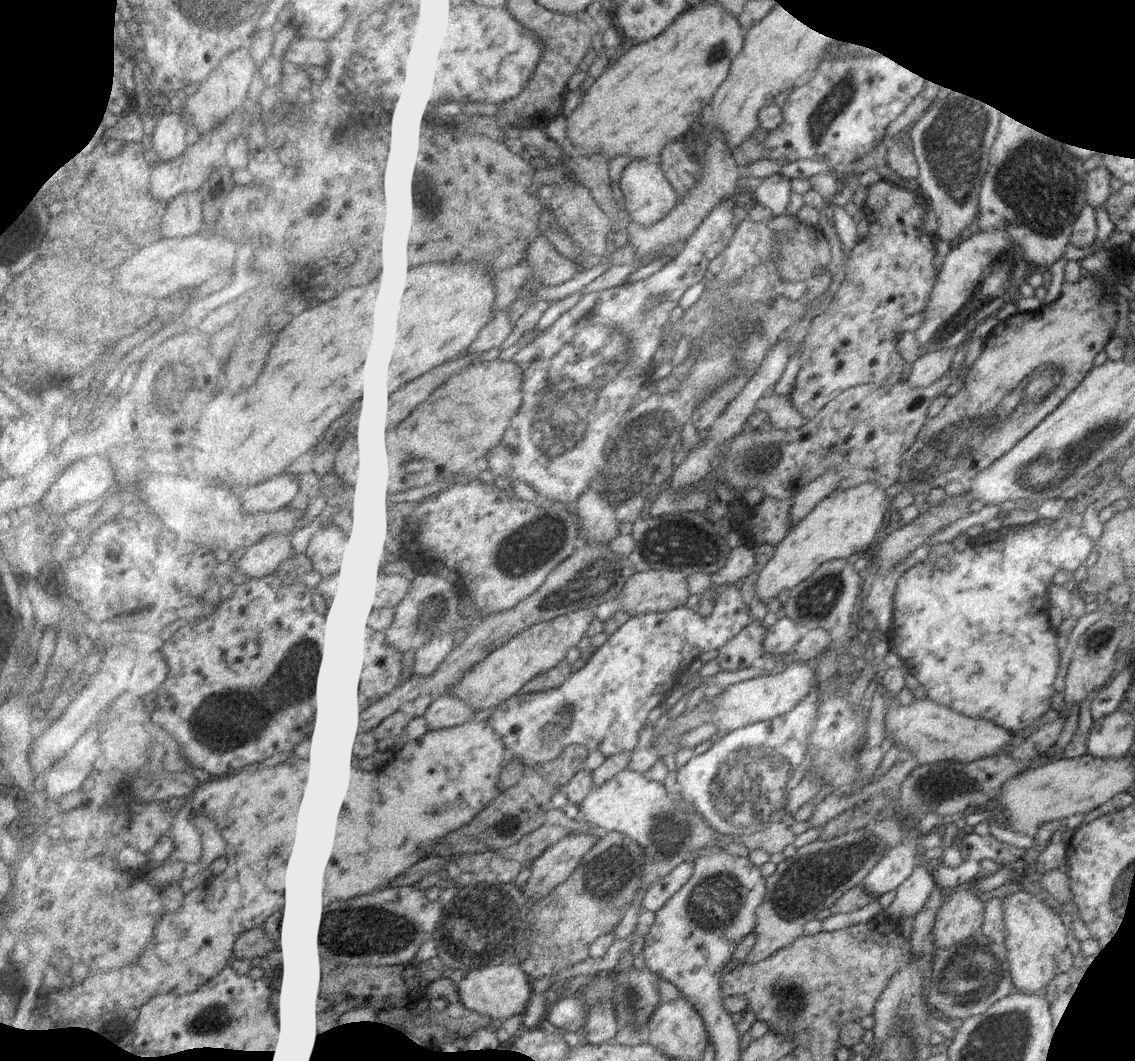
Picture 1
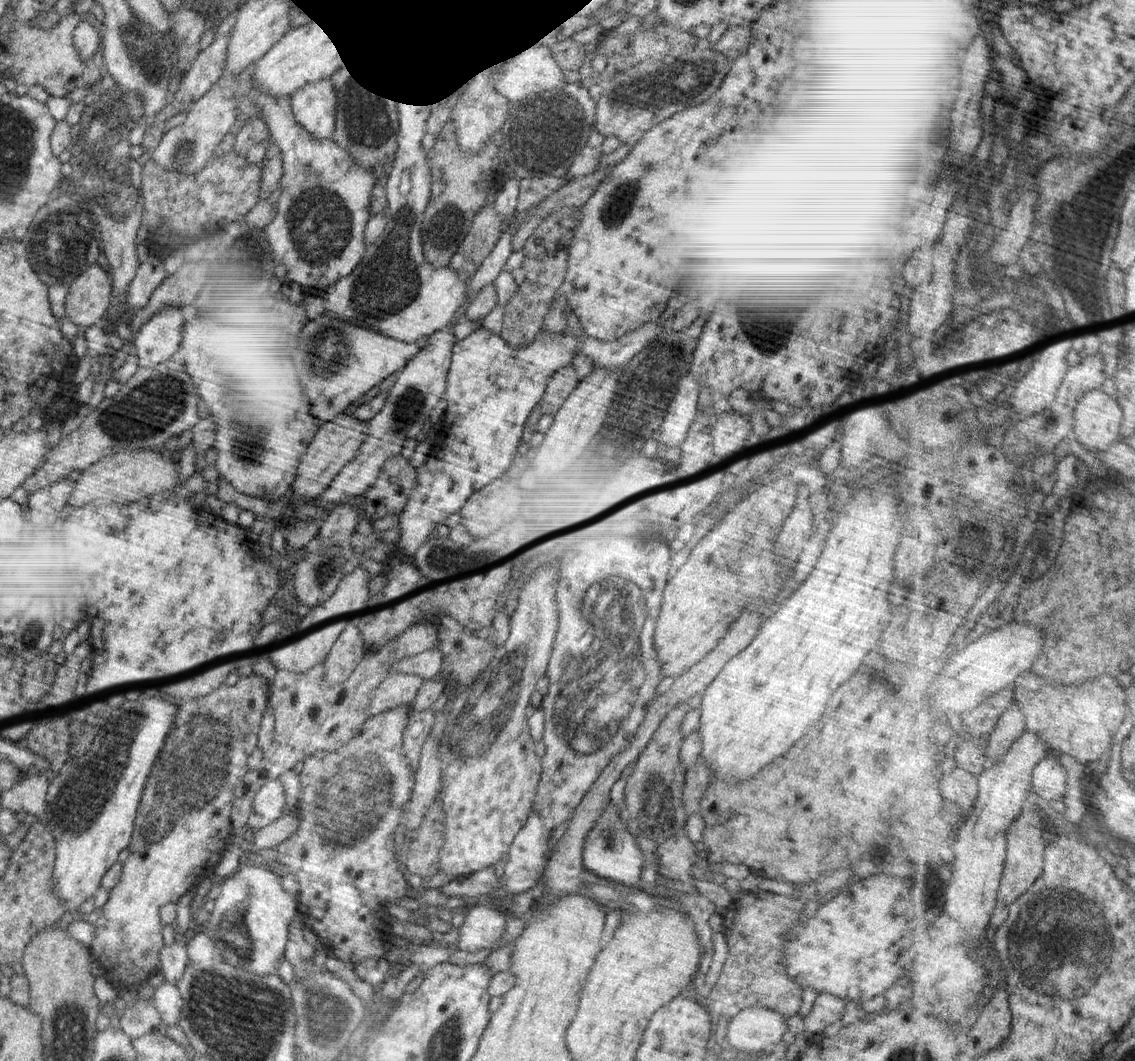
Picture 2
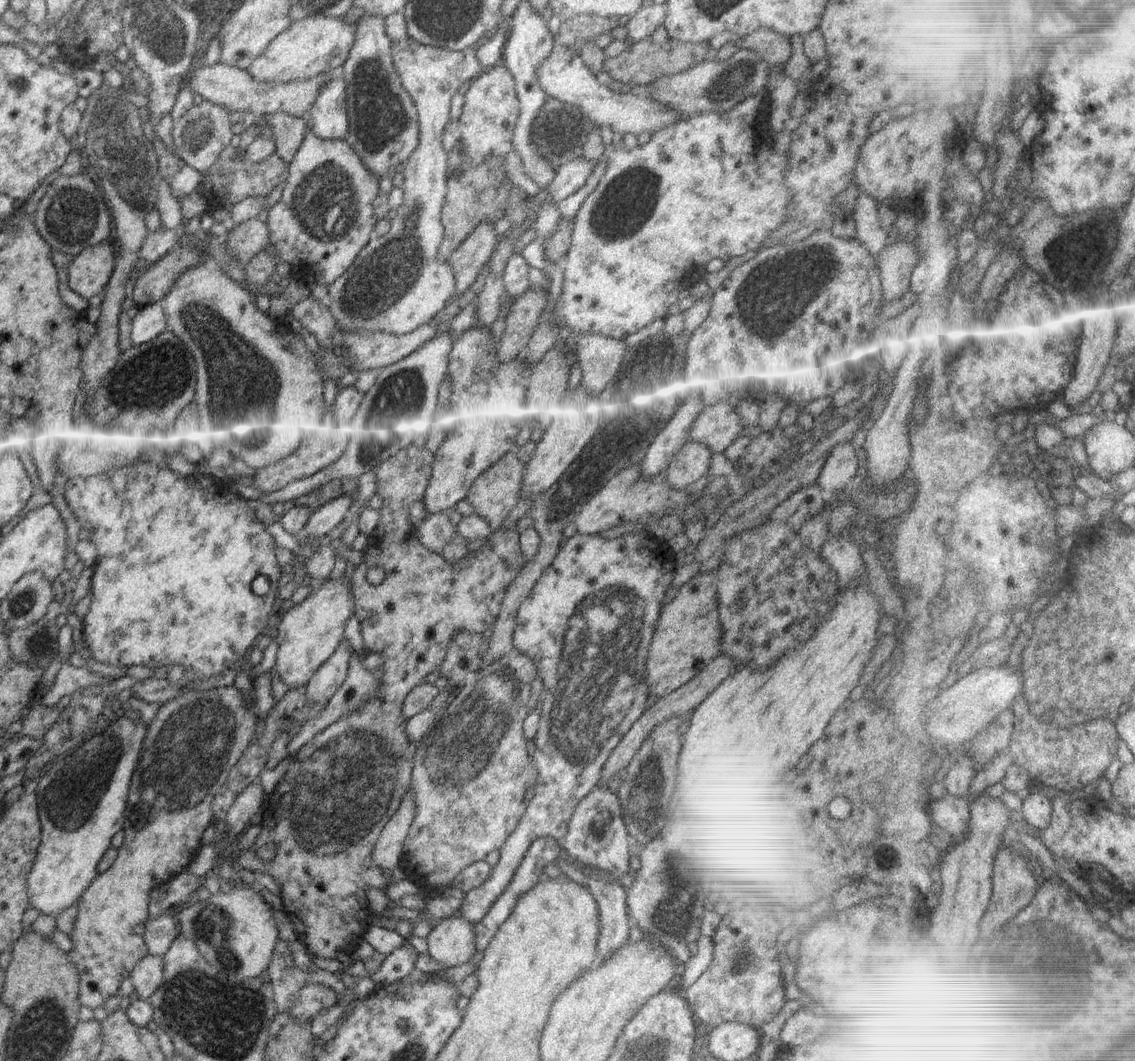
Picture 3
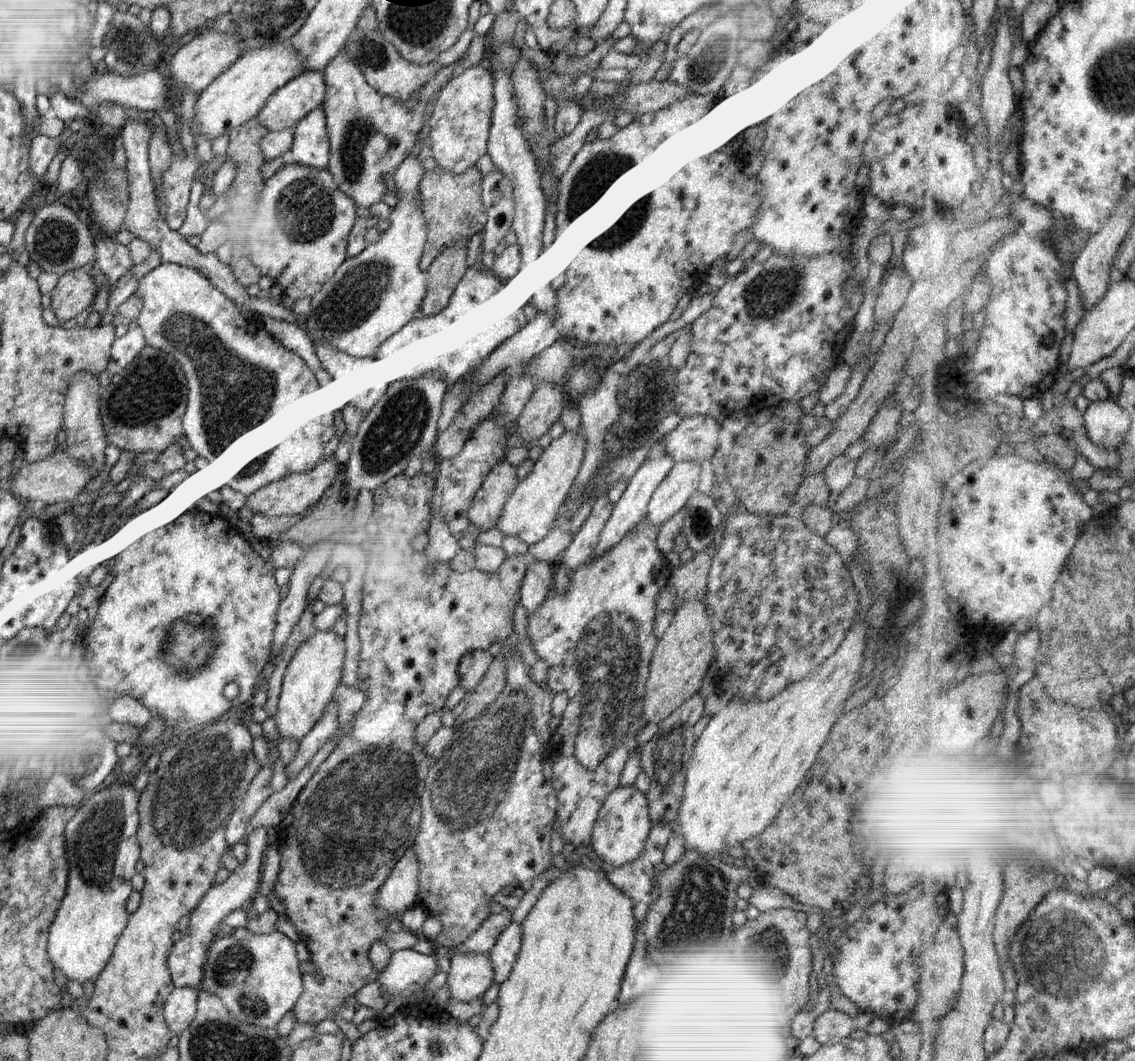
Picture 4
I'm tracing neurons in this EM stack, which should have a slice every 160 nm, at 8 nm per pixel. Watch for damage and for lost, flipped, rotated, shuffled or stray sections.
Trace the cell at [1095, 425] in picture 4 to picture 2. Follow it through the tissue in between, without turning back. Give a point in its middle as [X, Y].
[1099, 421]

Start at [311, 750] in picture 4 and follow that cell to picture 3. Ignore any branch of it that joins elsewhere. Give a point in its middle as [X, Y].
[328, 680]

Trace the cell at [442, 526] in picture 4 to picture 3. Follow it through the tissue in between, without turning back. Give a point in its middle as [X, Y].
[437, 532]

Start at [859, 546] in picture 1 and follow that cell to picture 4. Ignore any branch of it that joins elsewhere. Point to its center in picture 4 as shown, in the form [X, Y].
[314, 674]

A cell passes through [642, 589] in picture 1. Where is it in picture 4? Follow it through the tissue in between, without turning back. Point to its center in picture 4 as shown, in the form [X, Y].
[487, 507]

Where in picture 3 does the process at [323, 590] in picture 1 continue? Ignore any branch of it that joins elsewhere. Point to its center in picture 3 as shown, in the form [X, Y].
[717, 427]

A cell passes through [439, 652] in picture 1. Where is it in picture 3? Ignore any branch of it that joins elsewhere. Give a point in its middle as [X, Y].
[658, 457]

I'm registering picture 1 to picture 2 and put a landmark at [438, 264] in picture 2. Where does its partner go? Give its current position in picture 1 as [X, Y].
[621, 833]

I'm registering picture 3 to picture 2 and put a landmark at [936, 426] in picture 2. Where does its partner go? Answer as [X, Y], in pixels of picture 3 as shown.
[953, 463]

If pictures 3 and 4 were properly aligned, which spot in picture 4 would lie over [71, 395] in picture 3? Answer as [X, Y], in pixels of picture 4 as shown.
[65, 415]

